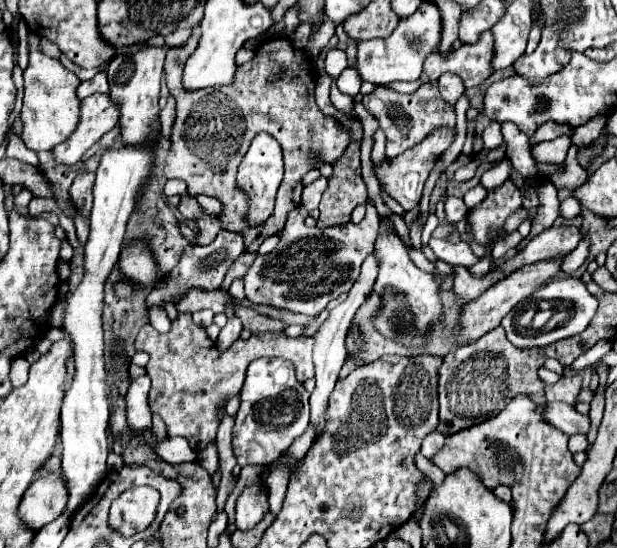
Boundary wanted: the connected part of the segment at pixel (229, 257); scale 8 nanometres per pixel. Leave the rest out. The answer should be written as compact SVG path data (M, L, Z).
M220 231L216 235L216 239L210 245L190 245L190 249L184 251L184 257L180 259L180 265L176 269L172 269L166 277L166 283L160 283L156 289L150 291L150 295L146 297L146 305L164 305L166 301L178 301L184 293L184 289L190 287L202 287L202 289L216 289L222 285L228 267L244 253L244 241L238 233L234 231Z

